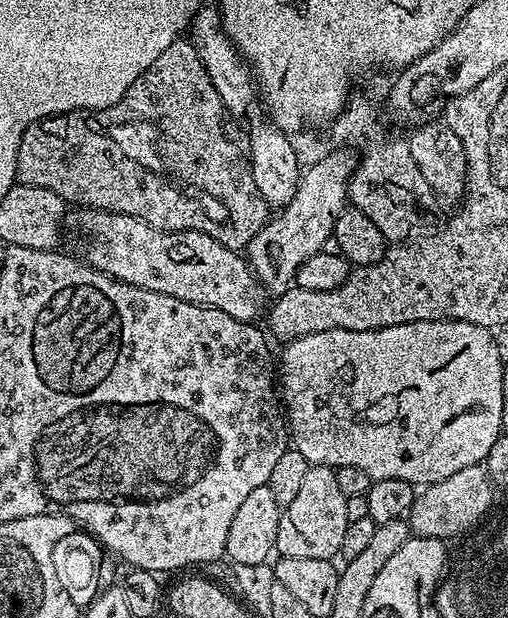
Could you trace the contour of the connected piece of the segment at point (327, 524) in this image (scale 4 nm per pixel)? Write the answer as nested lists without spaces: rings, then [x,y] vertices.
[[[310,465],[307,476],[299,482],[295,500],[281,510],[276,552],[283,557],[307,559],[333,559],[340,554],[343,531],[347,531],[347,497],[339,491],[335,480],[336,468],[327,465]]]

